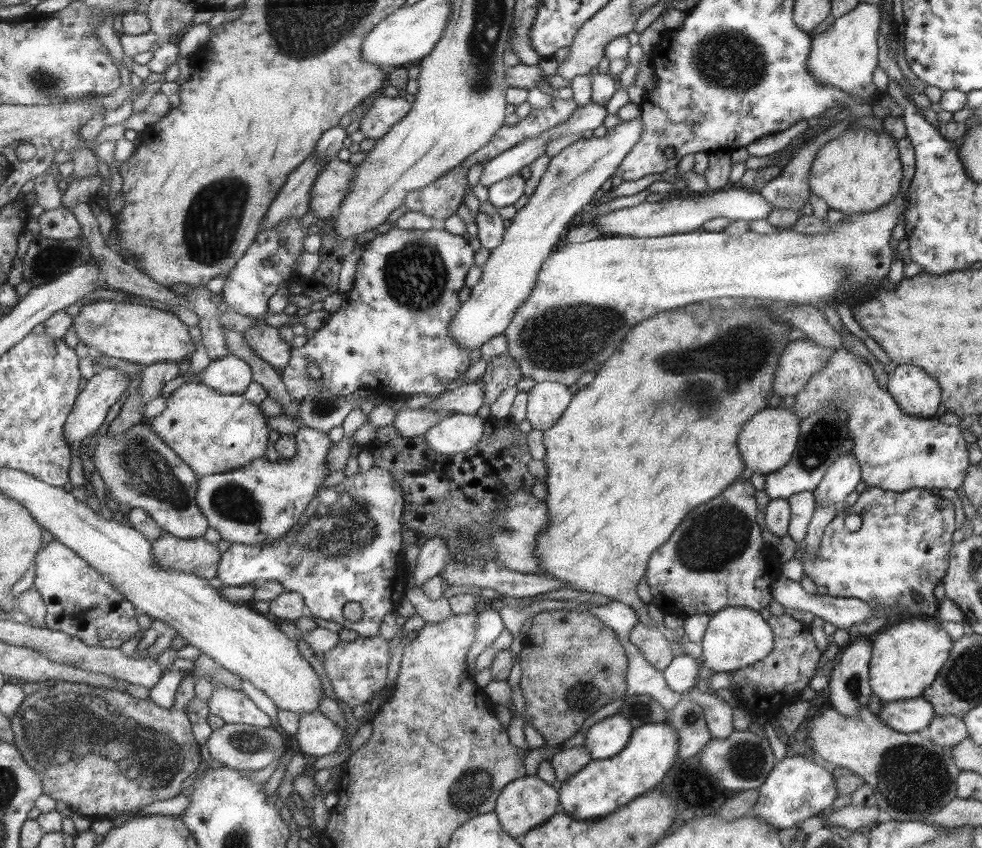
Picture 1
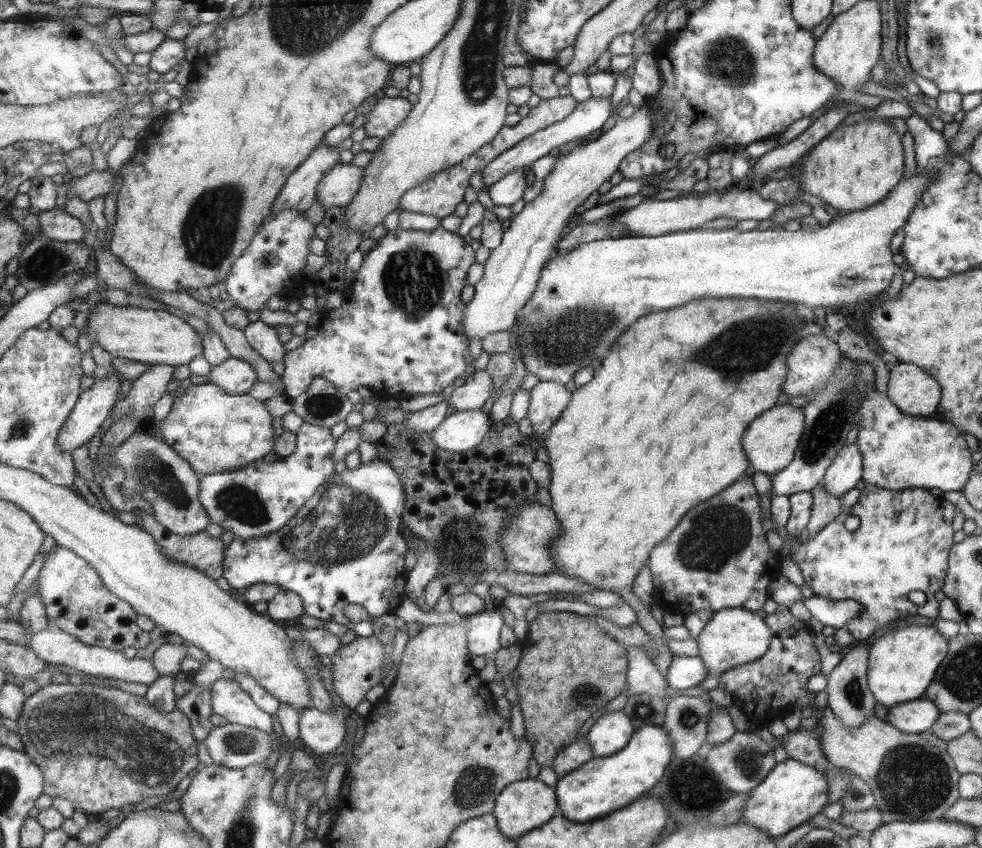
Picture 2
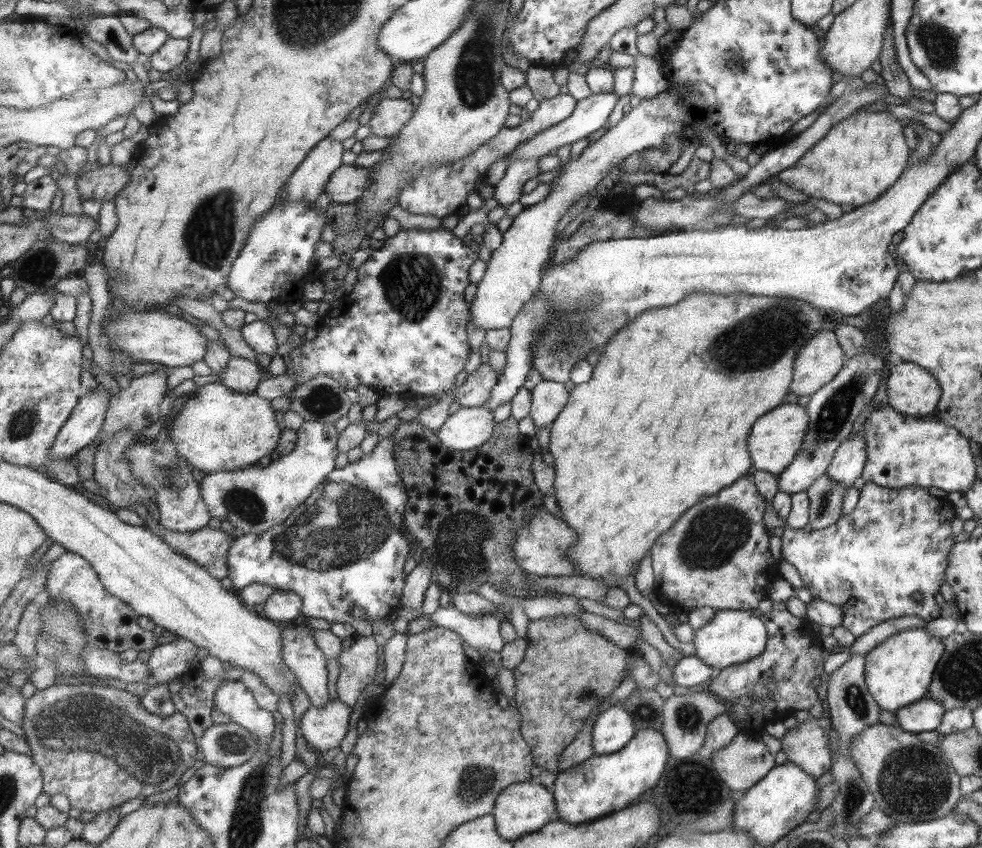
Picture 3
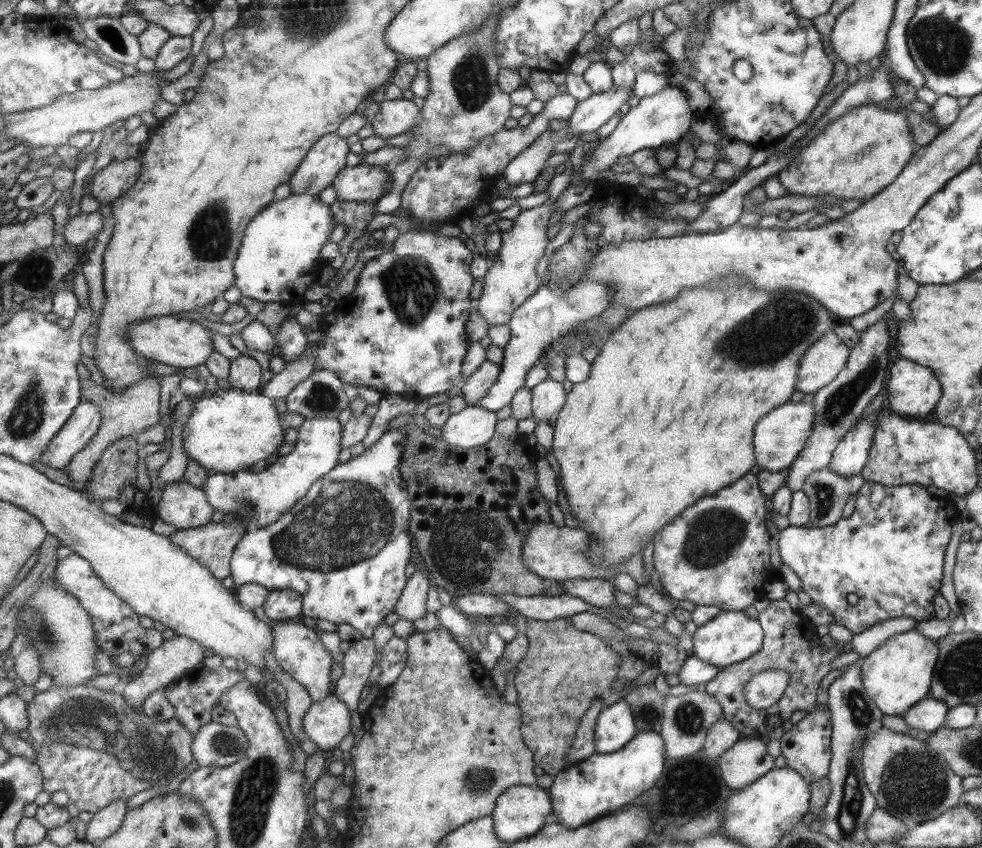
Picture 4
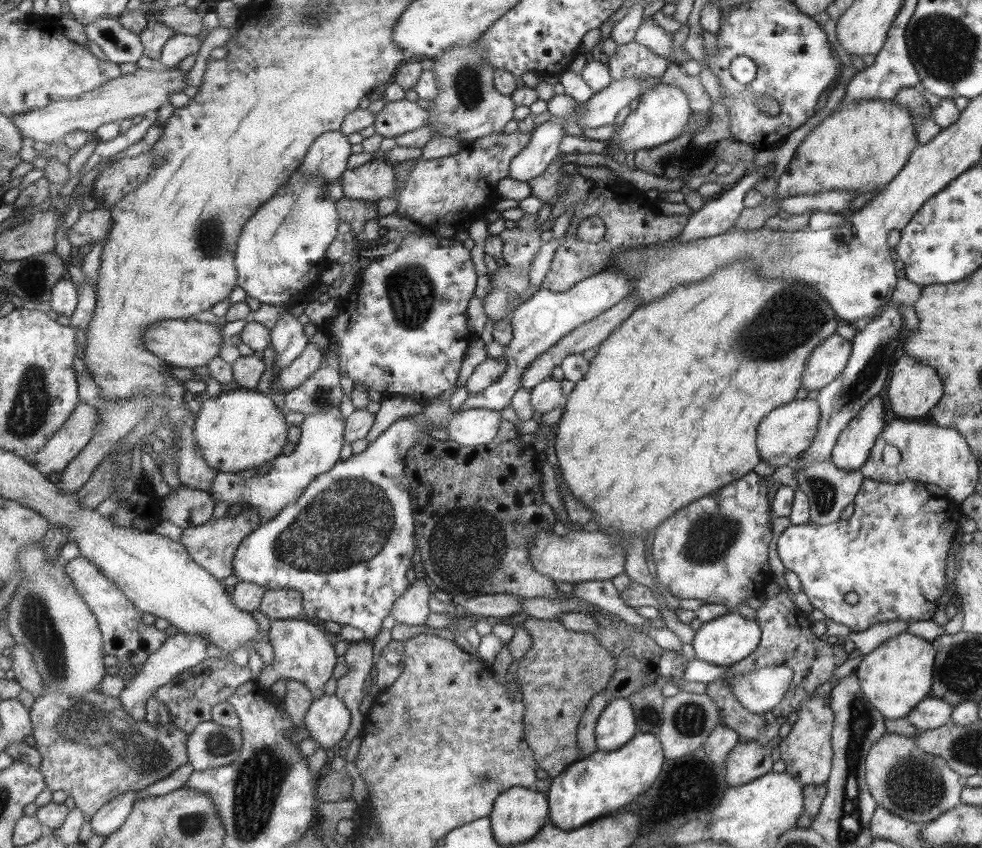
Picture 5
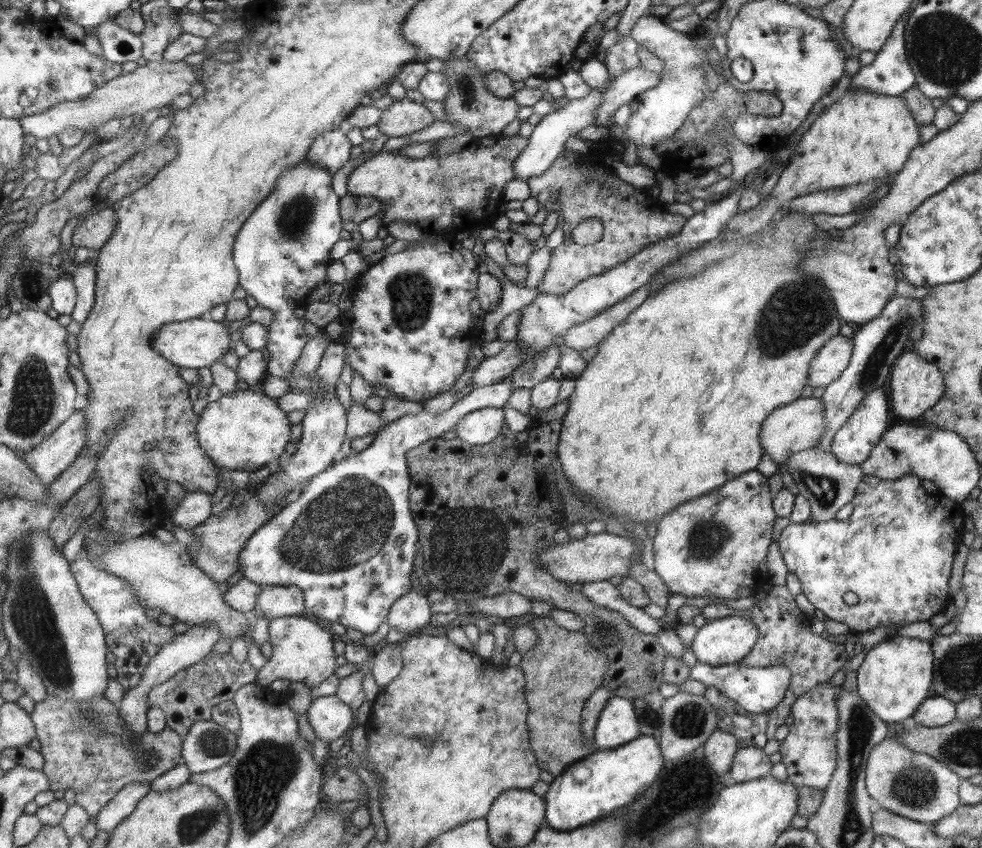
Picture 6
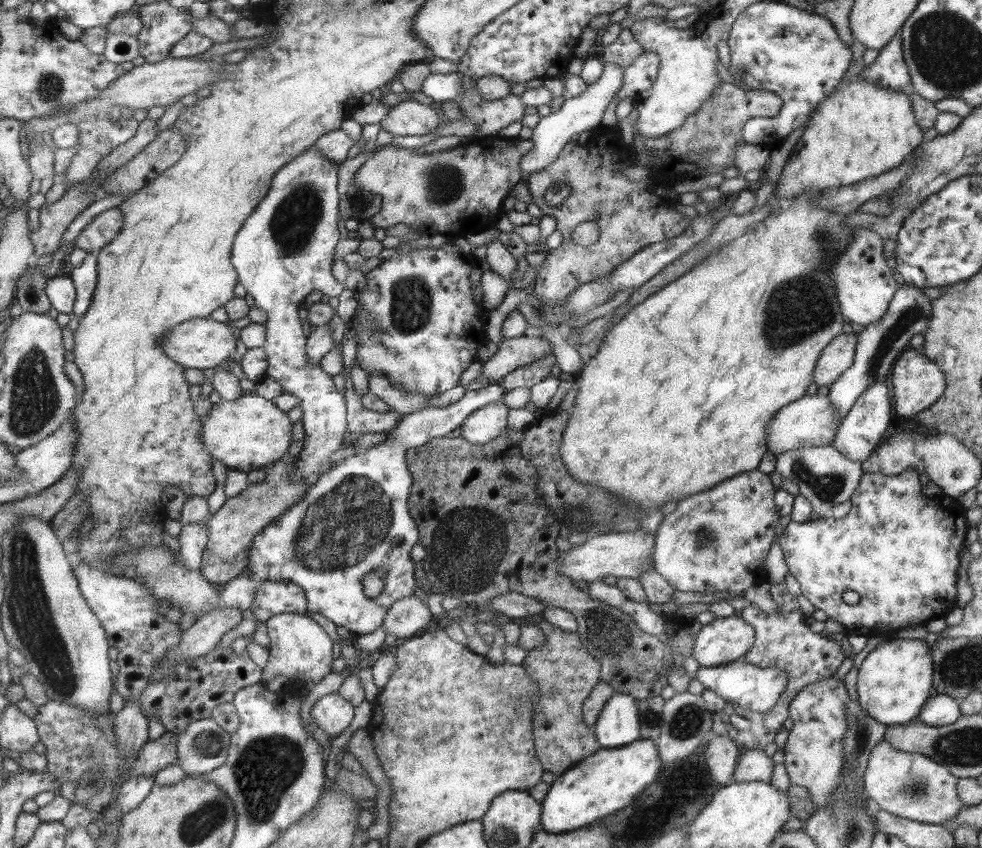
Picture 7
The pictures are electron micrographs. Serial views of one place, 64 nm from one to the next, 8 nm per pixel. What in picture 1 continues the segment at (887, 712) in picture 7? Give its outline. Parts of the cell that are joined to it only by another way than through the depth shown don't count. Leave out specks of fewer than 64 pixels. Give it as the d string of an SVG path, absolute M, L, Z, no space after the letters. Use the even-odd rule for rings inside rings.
M920 616L919 619L894 625L878 633L872 643L869 683L873 693L884 703L922 696L937 680L954 645L942 625L932 618Z

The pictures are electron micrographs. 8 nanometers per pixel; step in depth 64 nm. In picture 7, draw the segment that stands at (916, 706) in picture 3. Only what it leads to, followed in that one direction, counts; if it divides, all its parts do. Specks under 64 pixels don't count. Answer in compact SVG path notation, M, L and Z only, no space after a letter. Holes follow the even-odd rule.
M935 694L925 702L917 720L928 726L948 726L961 717L960 700L948 694Z

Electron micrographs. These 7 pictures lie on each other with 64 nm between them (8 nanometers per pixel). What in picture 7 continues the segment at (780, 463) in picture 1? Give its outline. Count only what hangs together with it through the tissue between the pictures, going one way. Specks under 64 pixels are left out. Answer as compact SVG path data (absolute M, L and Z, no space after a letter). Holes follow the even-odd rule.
M805 395L796 402L786 405L771 418L769 422L769 437L766 438L768 450L774 456L804 447L824 447L834 442L834 436L842 422L835 414L833 402L826 395Z

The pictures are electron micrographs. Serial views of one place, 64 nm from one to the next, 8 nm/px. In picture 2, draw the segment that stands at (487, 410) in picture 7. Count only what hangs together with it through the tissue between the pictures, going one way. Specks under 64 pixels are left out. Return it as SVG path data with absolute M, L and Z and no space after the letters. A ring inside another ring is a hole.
M481 410L455 411L444 418L431 434L434 445L448 452L477 448L493 428L490 414Z

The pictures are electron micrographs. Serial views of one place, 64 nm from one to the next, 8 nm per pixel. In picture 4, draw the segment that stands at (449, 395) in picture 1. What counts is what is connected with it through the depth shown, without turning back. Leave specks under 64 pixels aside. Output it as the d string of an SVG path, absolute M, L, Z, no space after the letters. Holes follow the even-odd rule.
M486 360L474 374L465 379L465 385L461 388L461 393L467 406L477 406L475 402L479 402L487 396L488 391L494 386L501 372L502 366Z

